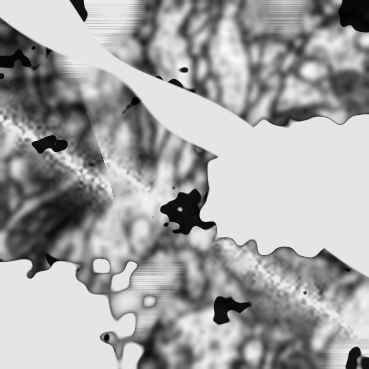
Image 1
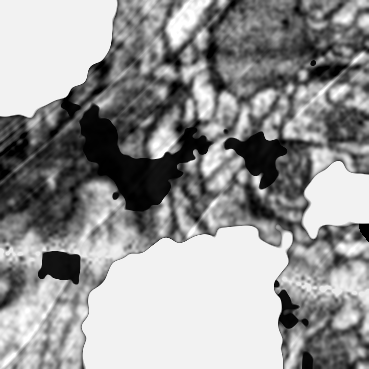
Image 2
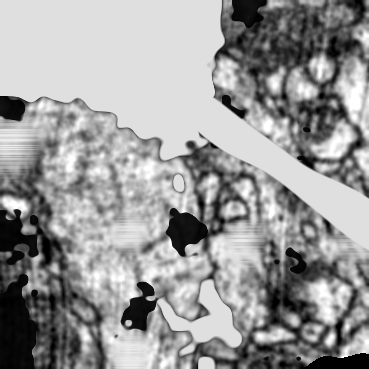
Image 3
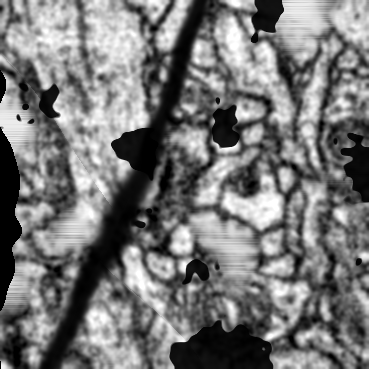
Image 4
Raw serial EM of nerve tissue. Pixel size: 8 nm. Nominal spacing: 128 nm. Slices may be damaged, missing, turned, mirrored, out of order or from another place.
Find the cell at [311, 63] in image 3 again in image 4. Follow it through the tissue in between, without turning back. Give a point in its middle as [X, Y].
[253, 134]

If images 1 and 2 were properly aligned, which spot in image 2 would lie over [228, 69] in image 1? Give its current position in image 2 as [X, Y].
[220, 114]

